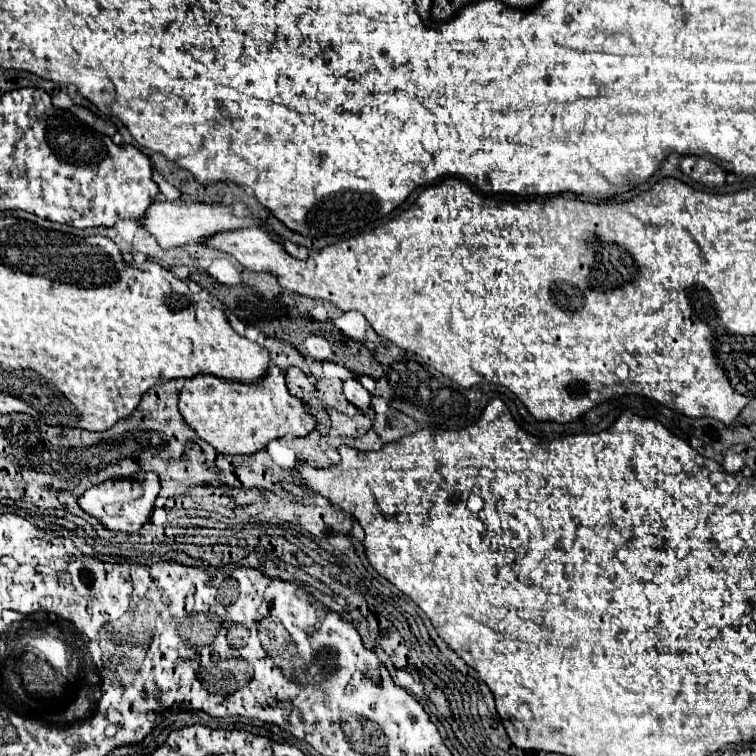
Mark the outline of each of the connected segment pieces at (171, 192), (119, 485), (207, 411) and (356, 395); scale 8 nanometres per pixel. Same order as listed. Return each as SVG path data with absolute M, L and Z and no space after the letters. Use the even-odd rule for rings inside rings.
M152 166L152 171L152 179L158 185L160 193L163 194L168 201L177 200L181 195L180 191L166 182L154 166Z
M138 472L132 478L120 478L120 480L106 480L102 484L96 484L92 488L88 488L78 504L80 508L98 518L106 528L110 530L120 530L120 532L136 532L140 530L140 526L150 520L152 508L154 508L154 500L160 492L160 478L156 476L156 472Z
M270 362L268 376L264 376L264 380L260 380L260 384L228 384L228 380L220 380L220 378L208 376L208 374L194 376L194 380L184 382L178 408L180 408L180 414L184 416L184 420L188 422L188 426L202 440L206 440L210 446L214 446L222 454L254 454L254 452L266 448L268 442L272 442L274 438L282 438L286 434L306 436L316 426L316 418L310 412L306 412L304 402L288 392L286 382L284 382L284 372L274 362Z
M354 378L344 380L342 390L344 390L346 400L348 400L350 404L354 404L356 408L364 408L364 410L370 408L370 394L368 394L368 390L364 390Z

